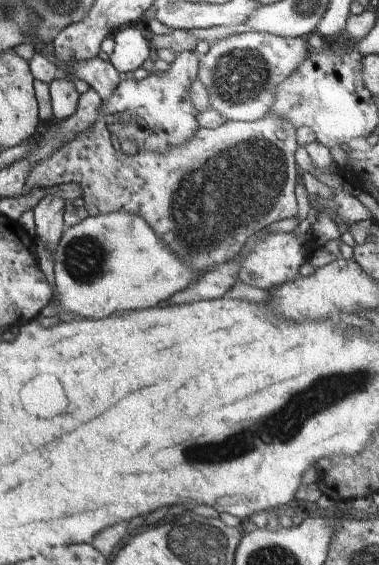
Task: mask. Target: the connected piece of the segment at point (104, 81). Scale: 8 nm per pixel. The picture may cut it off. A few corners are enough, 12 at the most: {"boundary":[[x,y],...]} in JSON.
{"boundary":[[109,61],[72,64],[67,71],[84,79],[107,99],[112,85],[121,81]]}

